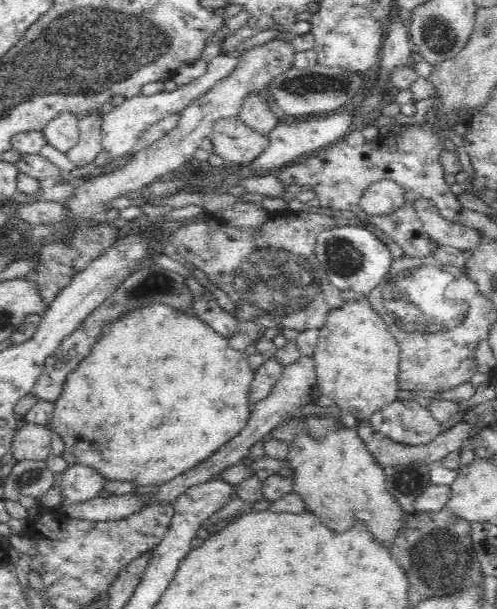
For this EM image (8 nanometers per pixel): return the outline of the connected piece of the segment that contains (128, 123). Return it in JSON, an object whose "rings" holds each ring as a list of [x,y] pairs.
{"rings":[[[222,55],[215,57],[207,67],[207,71],[198,79],[189,82],[185,87],[179,87],[173,91],[158,92],[153,95],[145,96],[141,93],[133,97],[125,98],[124,101],[115,106],[107,114],[103,115],[103,123],[101,123],[102,148],[110,152],[111,159],[115,157],[122,157],[127,154],[134,154],[138,149],[137,139],[141,135],[141,131],[145,131],[147,127],[162,121],[165,117],[181,113],[189,102],[197,99],[197,96],[203,95],[207,90],[211,89],[213,85],[217,85],[219,81],[227,79],[241,66],[242,57],[231,57],[231,55]]]}

